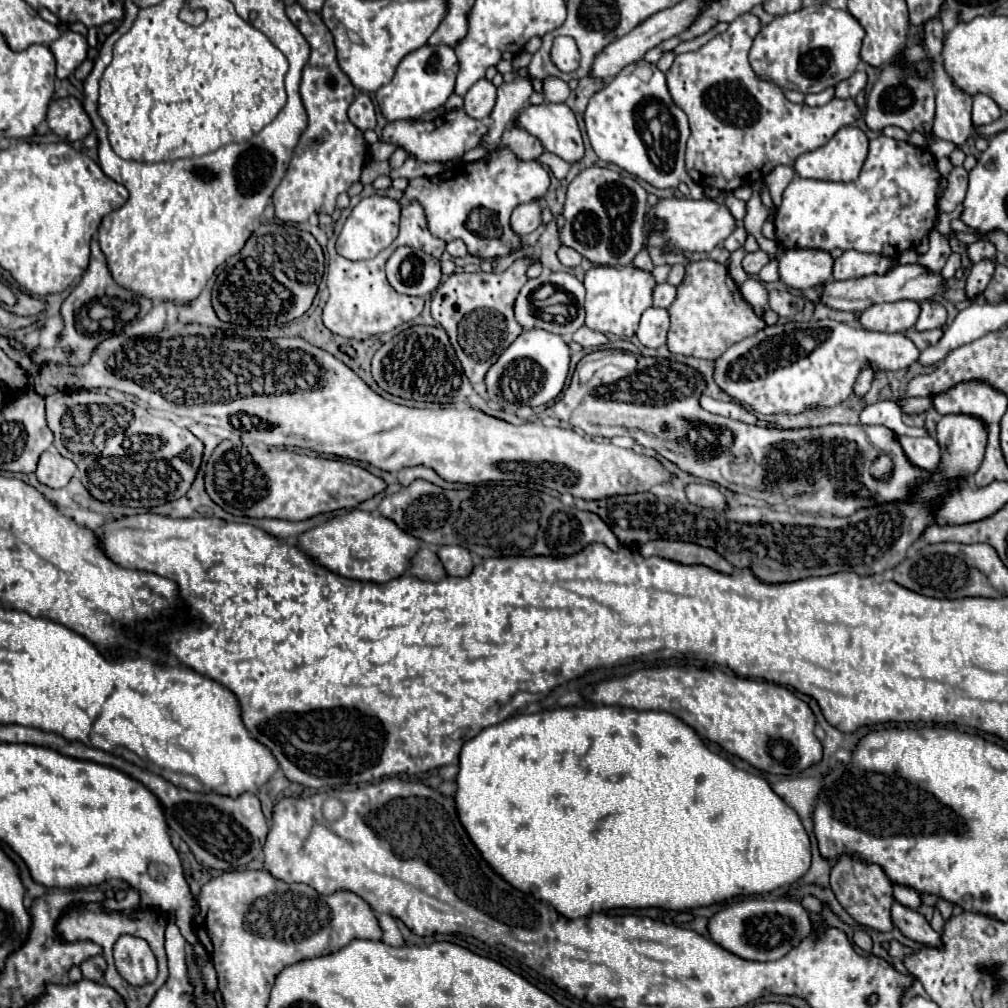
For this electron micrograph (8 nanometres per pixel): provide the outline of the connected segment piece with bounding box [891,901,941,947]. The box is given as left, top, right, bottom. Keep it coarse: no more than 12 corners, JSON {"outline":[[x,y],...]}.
{"outline":[[893,901],[893,925],[923,945],[941,945],[925,917]]}

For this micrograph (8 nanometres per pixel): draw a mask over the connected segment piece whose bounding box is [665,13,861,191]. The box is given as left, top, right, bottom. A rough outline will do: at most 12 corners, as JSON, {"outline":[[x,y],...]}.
{"outline":[[743,13],[675,55],[687,173],[735,191],[853,125],[853,99],[795,105],[749,65]]}

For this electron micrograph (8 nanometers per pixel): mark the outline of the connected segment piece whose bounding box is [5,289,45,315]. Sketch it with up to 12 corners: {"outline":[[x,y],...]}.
{"outline":[[13,293],[17,303],[5,307],[15,315],[37,315],[45,309],[41,299],[25,295]]}

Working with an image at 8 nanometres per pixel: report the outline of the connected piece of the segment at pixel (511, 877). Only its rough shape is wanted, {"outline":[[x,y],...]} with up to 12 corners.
{"outline":[[667,711],[463,745],[483,859],[569,919],[811,865],[767,779]]}

